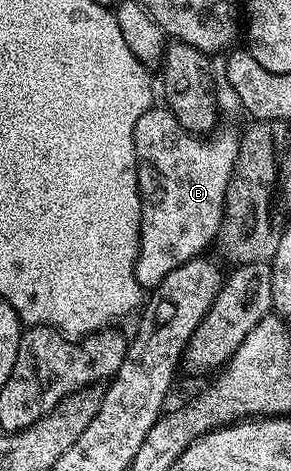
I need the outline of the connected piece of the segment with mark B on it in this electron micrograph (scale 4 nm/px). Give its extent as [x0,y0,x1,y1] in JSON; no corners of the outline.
[134,105,240,288]

